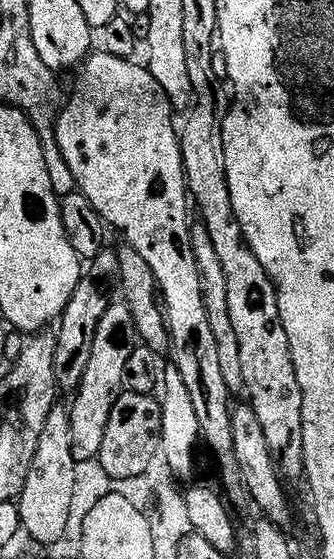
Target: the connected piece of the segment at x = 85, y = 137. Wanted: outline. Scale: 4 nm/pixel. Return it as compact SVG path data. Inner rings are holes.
M100 52L90 53L80 67L81 79L77 82L77 87L73 90L73 95L68 95L67 101L64 103L63 109L57 115L57 139L59 140L59 152L63 152L63 160L67 164L67 168L71 168L71 176L75 176L75 184L77 190L83 196L87 196L87 200L91 200L91 204L95 208L95 212L99 212L101 219L105 221L106 227L118 230L125 237L124 241L131 248L135 248L135 252L139 252L139 256L143 256L143 260L147 260L147 268L151 268L151 272L157 281L159 291L159 301L165 312L165 324L169 328L169 350L173 354L172 365L183 376L183 384L187 384L187 392L191 392L191 401L195 404L195 416L199 416L199 428L201 429L201 438L209 445L211 453L217 457L217 466L221 469L221 482L225 485L223 489L224 497L227 499L228 505L234 511L245 514L251 510L251 499L249 490L245 486L245 481L241 475L241 469L235 458L235 436L231 434L231 420L233 419L233 411L231 409L231 395L227 388L227 380L223 380L223 371L219 365L219 344L215 344L215 335L211 332L211 323L207 321L207 304L203 304L203 284L199 284L199 264L195 264L195 252L191 248L191 221L189 222L189 210L191 214L191 199L187 193L185 185L185 169L183 168L183 160L181 159L181 140L179 137L178 127L173 127L173 110L174 103L163 92L163 88L155 80L155 76L151 76L151 72L144 65L136 66L136 61L120 58L119 56L111 56Z

